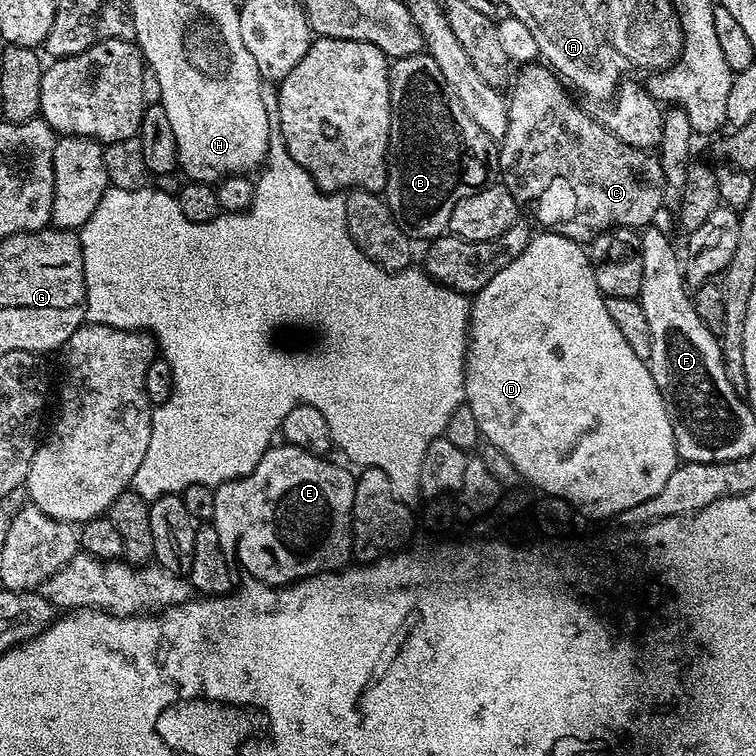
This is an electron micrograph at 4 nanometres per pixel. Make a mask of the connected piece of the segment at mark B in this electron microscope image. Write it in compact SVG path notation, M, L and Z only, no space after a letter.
M421 54L418 56L403 56L397 60L392 60L388 70L388 91L390 92L390 106L388 107L390 113L388 181L384 187L383 195L386 197L388 208L394 214L400 229L410 238L428 242L448 232L450 213L453 212L454 206L458 206L458 202L462 202L462 198L474 194L479 188L488 187L489 184L497 179L500 171L500 149L497 141L492 140L490 134L486 134L486 130L482 130L482 126L478 126L478 122L474 122L474 118L470 118L470 114L466 114L466 106L462 106L462 102L458 102L458 94L454 94L454 89L450 87L450 82L446 82L446 78L442 75L442 70L438 70L438 62L434 62L432 56Z

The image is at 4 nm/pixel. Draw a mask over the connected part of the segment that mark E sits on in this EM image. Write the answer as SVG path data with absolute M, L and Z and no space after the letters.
M287 442L277 443L240 480L218 485L214 490L211 523L218 530L222 550L231 554L249 572L253 581L273 586L294 584L308 576L343 569L352 551L352 503L356 476L340 464L331 464L323 455L307 452Z

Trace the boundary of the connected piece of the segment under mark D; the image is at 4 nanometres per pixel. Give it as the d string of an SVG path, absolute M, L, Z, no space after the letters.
M551 230L541 231L533 235L531 242L486 286L482 286L480 292L475 293L470 300L470 311L466 325L466 351L463 353L464 362L464 387L462 389L463 399L474 410L474 418L478 421L481 437L487 443L498 446L518 466L521 477L529 480L536 488L541 488L541 493L550 496L560 496L567 500L577 513L588 516L597 516L604 520L607 516L619 517L621 512L630 510L630 506L638 506L646 502L646 498L654 498L662 486L666 486L666 478L674 474L678 457L676 454L676 443L674 442L674 430L668 417L668 407L664 404L662 394L652 377L652 371L634 350L630 350L626 338L622 338L621 331L614 324L614 318L610 318L608 302L601 292L596 281L596 269L593 261L588 261L584 253L585 245L578 240L571 240L562 234Z

